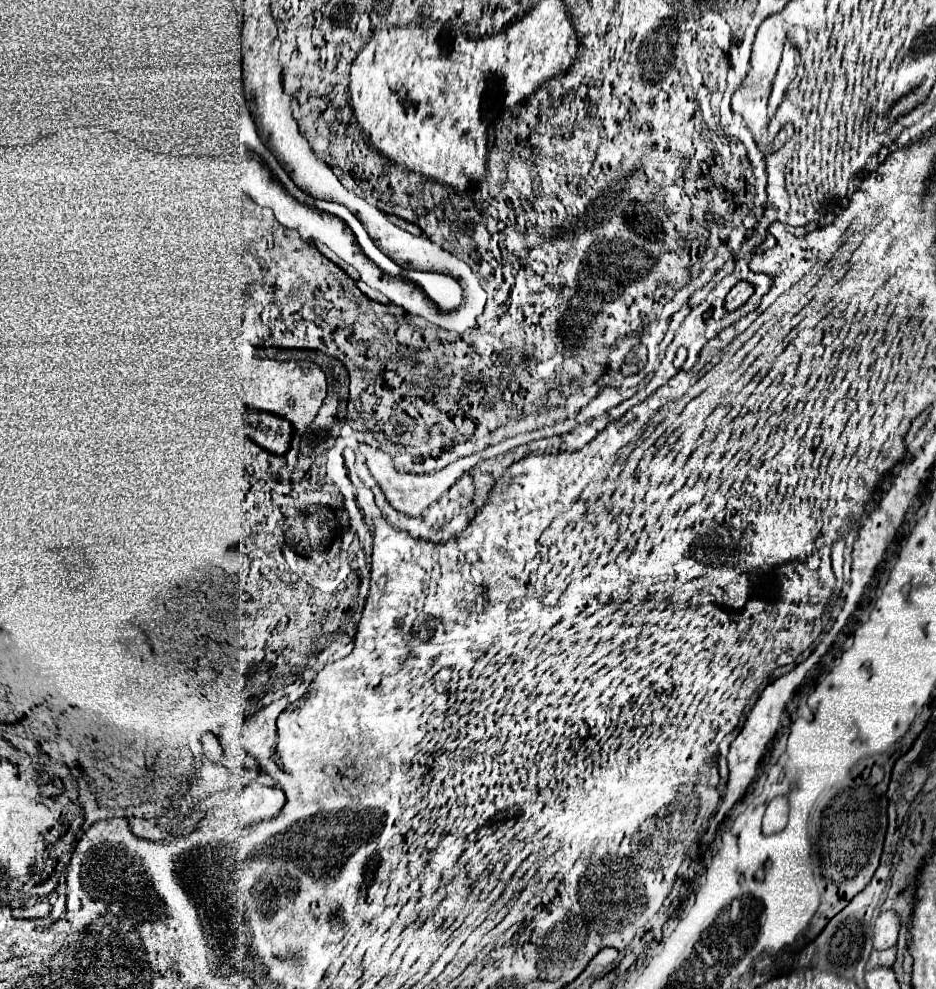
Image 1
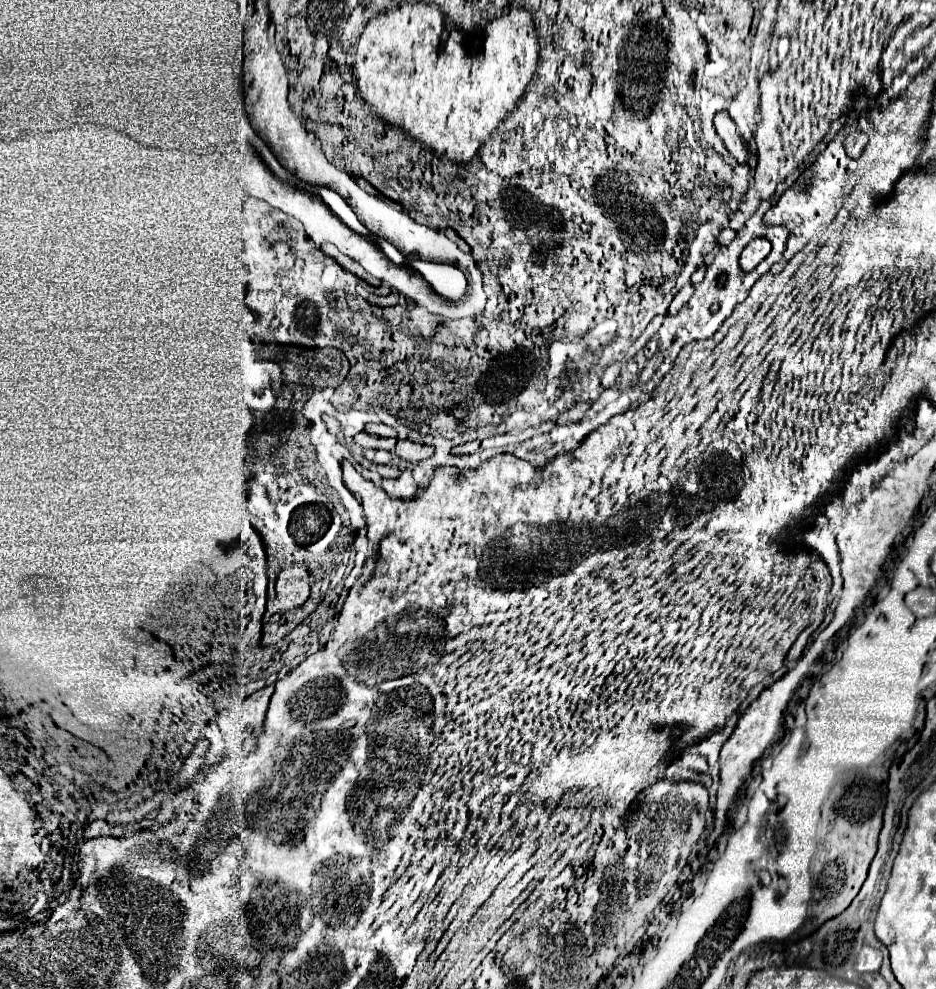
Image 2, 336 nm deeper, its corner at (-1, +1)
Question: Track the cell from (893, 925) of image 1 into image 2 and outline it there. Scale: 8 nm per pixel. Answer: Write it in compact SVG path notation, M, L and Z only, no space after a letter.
M864 944L858 958L856 958L854 968L858 972L876 972L880 968L880 964L882 964L882 952L878 948L874 948L874 946Z

